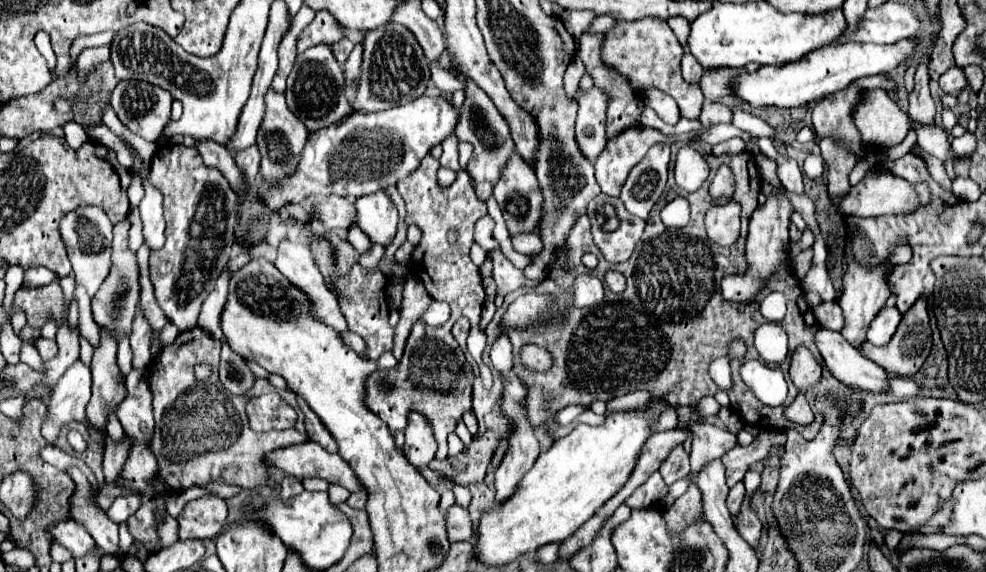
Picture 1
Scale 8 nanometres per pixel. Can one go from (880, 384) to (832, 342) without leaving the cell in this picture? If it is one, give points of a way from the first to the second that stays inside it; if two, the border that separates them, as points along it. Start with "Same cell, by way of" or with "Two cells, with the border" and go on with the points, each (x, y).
Same cell, by way of (867, 380)

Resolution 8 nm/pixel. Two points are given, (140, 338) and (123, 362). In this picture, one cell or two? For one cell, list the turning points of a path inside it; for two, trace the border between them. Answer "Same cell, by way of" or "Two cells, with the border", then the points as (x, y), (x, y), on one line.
Two cells, with the border (129, 337), (129, 343), (133, 353), (133, 369)

